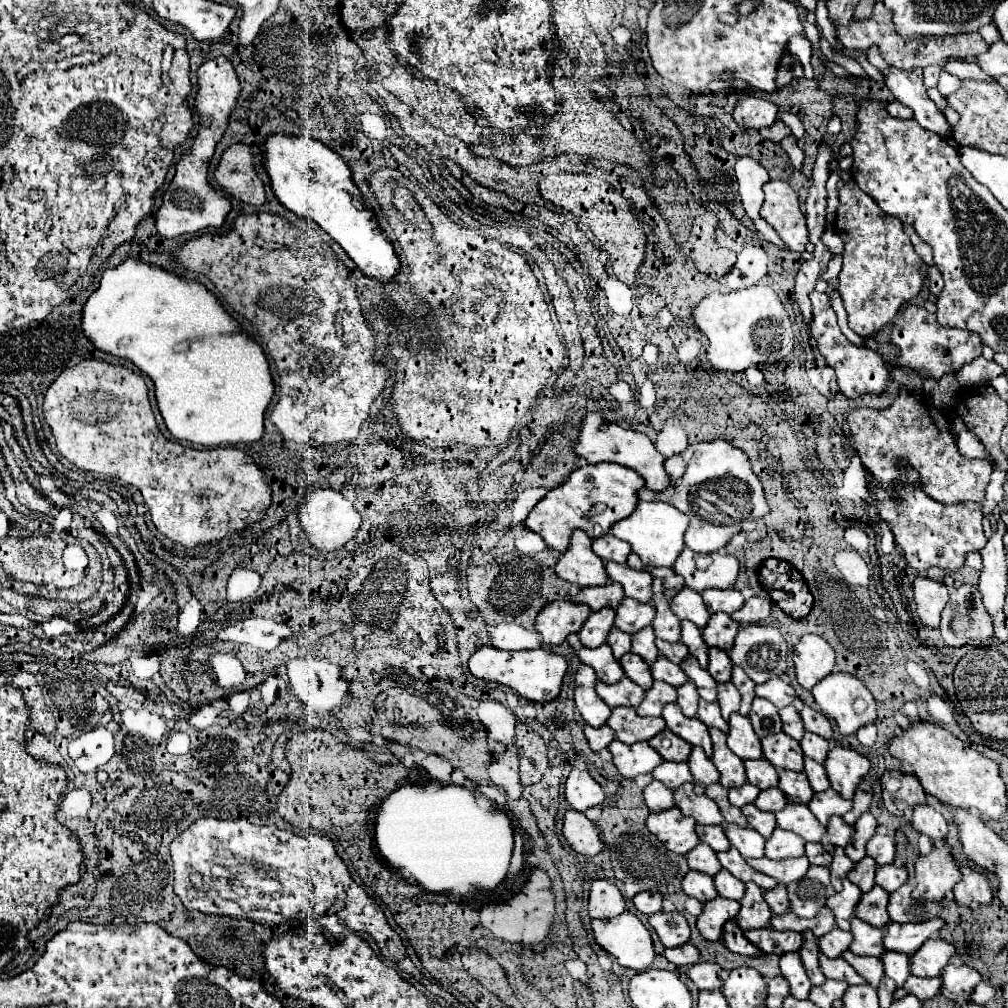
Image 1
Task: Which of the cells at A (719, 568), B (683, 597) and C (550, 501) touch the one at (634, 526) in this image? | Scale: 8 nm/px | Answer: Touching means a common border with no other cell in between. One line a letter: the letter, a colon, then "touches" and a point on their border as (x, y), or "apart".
A: touches (678, 556)
B: apart
C: touches (624, 517)

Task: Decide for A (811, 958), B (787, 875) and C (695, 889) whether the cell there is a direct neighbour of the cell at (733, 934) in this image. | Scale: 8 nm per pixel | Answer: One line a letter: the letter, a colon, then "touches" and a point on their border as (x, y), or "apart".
A: apart
B: apart
C: apart

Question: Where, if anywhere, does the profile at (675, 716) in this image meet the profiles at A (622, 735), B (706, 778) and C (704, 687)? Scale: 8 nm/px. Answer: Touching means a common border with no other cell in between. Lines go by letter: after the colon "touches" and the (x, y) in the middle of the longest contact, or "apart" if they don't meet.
A: touches (664, 721)
B: touches (703, 751)
C: apart

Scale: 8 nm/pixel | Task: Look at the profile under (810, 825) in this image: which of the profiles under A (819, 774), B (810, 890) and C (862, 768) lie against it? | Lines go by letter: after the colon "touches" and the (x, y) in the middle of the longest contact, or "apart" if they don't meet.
A: apart
B: apart
C: apart

